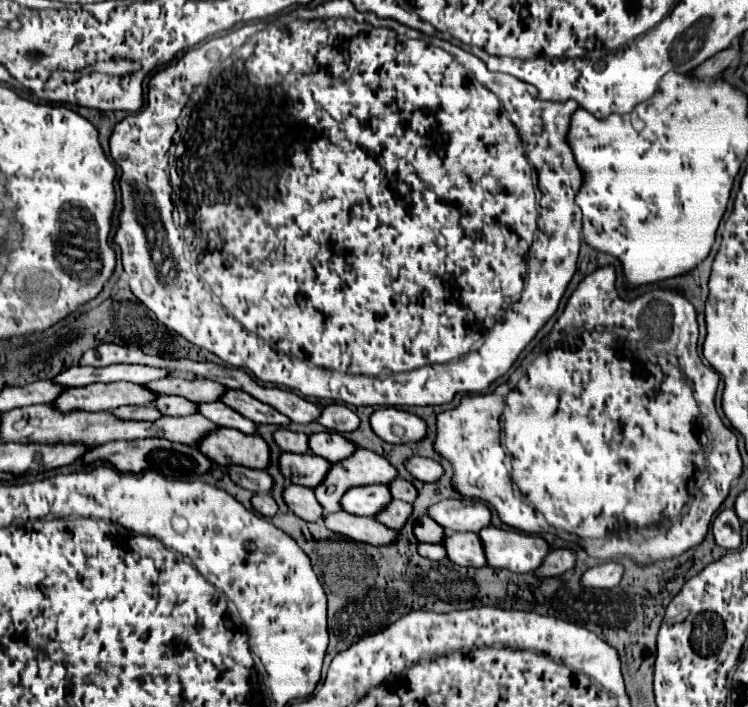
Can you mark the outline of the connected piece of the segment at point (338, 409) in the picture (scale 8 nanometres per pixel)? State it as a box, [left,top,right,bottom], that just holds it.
[318,404,360,434]

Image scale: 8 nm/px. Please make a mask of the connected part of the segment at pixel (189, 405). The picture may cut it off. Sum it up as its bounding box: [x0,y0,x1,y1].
[156,396,198,416]

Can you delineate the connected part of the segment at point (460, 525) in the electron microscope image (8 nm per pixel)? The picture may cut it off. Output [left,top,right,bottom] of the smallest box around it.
[428,500,492,532]

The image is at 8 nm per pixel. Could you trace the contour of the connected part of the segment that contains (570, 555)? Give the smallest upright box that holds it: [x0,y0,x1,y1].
[536,548,576,576]

